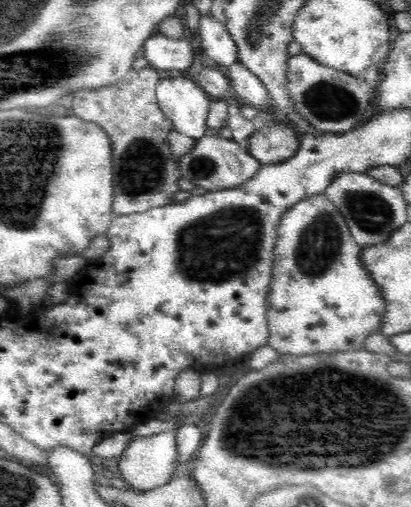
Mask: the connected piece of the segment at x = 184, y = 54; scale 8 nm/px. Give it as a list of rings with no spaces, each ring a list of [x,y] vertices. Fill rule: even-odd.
[[[158,33],[146,40],[140,55],[148,60],[152,69],[183,75],[188,74],[195,57],[192,44],[186,38],[173,40]]]

